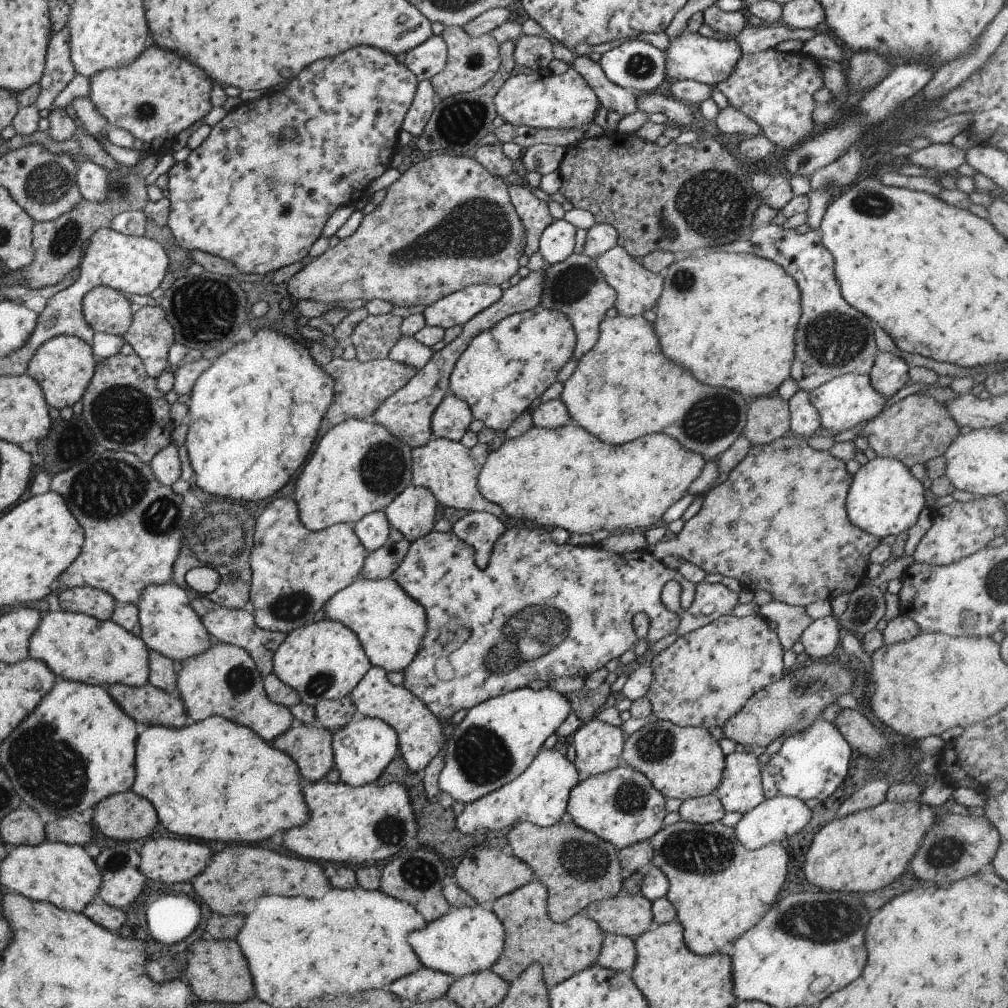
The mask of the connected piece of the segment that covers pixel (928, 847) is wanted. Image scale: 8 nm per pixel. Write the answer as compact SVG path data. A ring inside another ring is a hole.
M946 814L941 822L934 822L925 833L917 852L911 860L911 870L921 880L949 884L967 876L977 874L987 866L999 846L999 836L989 819L975 815Z

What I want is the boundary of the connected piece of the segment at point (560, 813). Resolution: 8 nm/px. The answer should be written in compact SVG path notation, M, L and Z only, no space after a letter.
M541 749L529 766L509 784L466 803L463 812L456 816L455 826L463 834L473 834L473 830L501 830L523 821L550 827L564 818L569 791L580 781L578 773L575 765L561 752Z

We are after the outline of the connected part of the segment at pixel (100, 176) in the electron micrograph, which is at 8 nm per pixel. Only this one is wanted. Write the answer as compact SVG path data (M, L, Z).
M78 163L78 171L74 176L80 195L86 201L100 203L108 199L111 181L108 172L94 163Z

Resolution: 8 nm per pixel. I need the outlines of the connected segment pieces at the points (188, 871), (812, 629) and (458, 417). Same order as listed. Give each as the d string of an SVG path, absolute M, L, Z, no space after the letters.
M158 835L147 838L138 853L140 854L138 869L142 876L151 882L161 882L161 884L175 884L194 879L205 870L211 858L211 850L205 844Z
M832 614L815 619L799 635L804 652L811 659L833 657L839 649L842 630Z
M447 393L430 416L430 431L435 438L459 442L471 424L472 414L466 402Z

